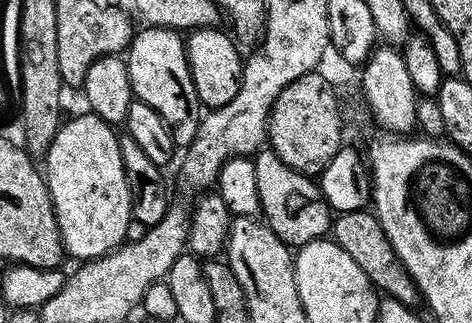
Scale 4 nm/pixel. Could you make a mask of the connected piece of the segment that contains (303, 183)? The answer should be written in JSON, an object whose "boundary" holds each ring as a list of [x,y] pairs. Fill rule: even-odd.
{"boundary":[[[264,146],[255,153],[252,160],[254,182],[258,182],[259,215],[268,229],[282,242],[299,250],[302,245],[329,235],[334,213],[320,194],[317,181],[311,175],[296,172],[278,158],[271,148]]]}

